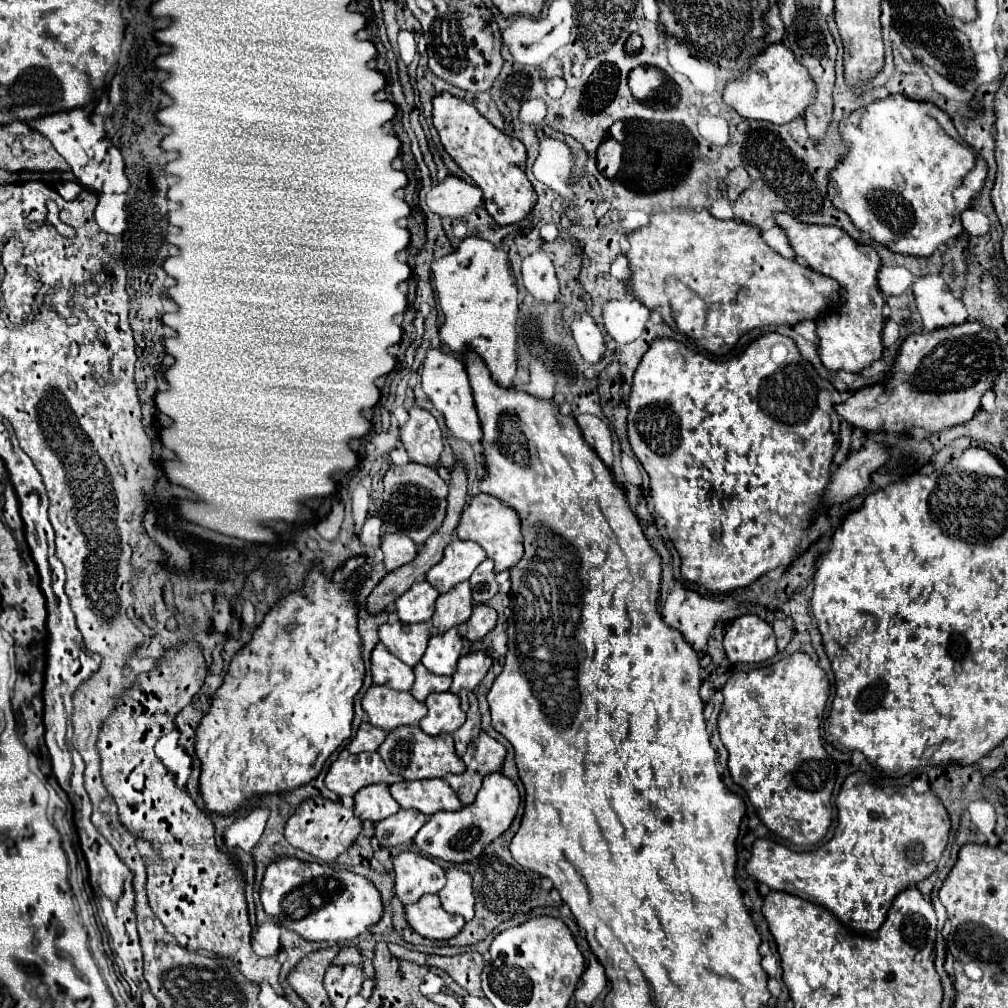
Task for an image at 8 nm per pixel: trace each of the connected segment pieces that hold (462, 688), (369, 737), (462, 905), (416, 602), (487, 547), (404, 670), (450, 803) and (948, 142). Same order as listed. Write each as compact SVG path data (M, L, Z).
M476 651L470 655L462 655L458 659L458 667L452 675L450 691L460 697L462 711L468 711L468 693L486 677L490 665L492 665L492 657L486 651Z
M362 723L356 731L356 737L350 741L348 749L350 753L364 753L364 751L376 751L382 741L386 739L386 733L370 723Z
M452 867L446 871L446 879L446 885L438 893L442 909L446 909L448 913L458 913L466 921L470 921L474 917L474 893L470 875L458 867Z
M414 583L406 593L396 599L396 613L402 623L422 623L434 613L434 603L440 593L428 583Z
M478 493L478 495L470 497L468 507L464 509L460 525L456 529L456 535L462 541L468 539L468 541L474 541L474 543L482 545L488 559L494 561L494 571L496 573L514 567L522 559L522 553L524 553L520 519L518 519L516 511L510 505L498 501L496 497L490 497L490 495L484 495L484 493Z
M378 643L372 651L370 671L376 685L388 685L396 691L408 691L414 683L414 671L398 657L390 655L382 643Z
M444 779L394 783L390 793L402 809L416 809L424 815L434 815L438 811L458 811L462 807L458 795Z
M888 95L852 111L840 121L838 129L848 151L838 159L834 171L830 171L828 195L834 207L850 215L854 227L870 233L874 241L894 253L918 257L930 257L938 245L962 233L960 213L970 207L970 201L984 187L988 165L964 143L944 111L932 103L914 101L904 95Z

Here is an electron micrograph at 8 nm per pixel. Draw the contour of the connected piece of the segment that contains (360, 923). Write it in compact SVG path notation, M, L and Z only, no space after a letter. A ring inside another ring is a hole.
M294 857L276 859L268 865L260 889L260 899L266 915L270 915L280 927L292 929L310 941L354 941L358 935L376 925L384 915L380 891L370 879L346 869L334 869L326 863L306 863Z

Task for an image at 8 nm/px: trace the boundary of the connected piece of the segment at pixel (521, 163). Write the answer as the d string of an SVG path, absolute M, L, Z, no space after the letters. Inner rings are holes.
M440 93L432 99L432 123L440 135L444 151L482 189L484 207L490 213L490 217L498 225L510 225L522 221L538 199L532 183L524 173L526 149L522 141L502 133L492 123L488 123L476 111L476 107L450 93Z

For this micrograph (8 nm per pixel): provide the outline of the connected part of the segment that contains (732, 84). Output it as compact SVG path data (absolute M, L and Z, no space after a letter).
M782 43L768 45L764 51L750 57L750 67L740 79L728 81L724 85L724 103L732 107L744 119L770 121L770 123L788 123L804 115L804 109L814 101L814 83L802 67L794 53Z

